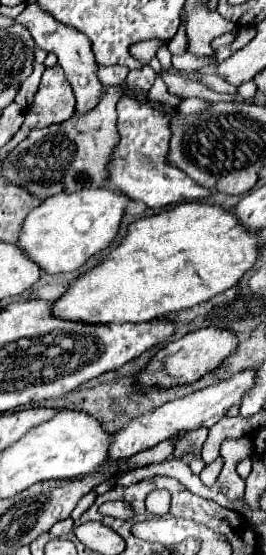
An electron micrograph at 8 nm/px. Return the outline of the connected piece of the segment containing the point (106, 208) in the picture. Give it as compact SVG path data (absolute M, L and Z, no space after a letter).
M109 187L53 195L27 215L19 237L19 247L45 273L75 271L117 239L129 201L131 199L125 197L125 193L117 193Z

